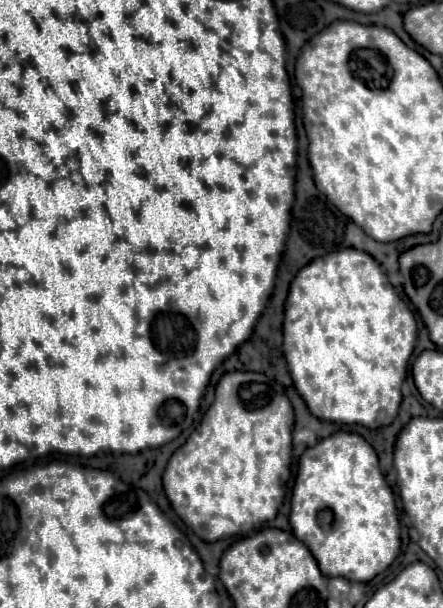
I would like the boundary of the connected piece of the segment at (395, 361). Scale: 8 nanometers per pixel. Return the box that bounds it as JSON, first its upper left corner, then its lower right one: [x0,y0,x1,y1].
[282,248,416,428]

